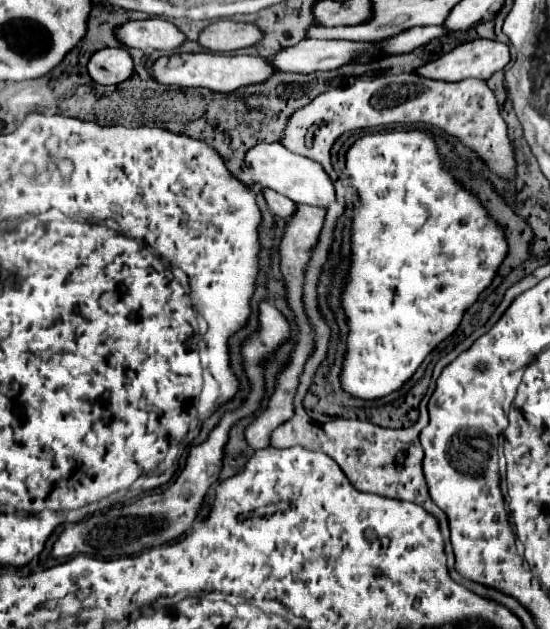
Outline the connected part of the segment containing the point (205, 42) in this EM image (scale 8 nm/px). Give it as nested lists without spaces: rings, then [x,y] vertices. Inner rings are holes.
[[[219,19],[201,31],[199,45],[207,51],[235,51],[257,45],[261,39],[263,31],[253,23]]]

